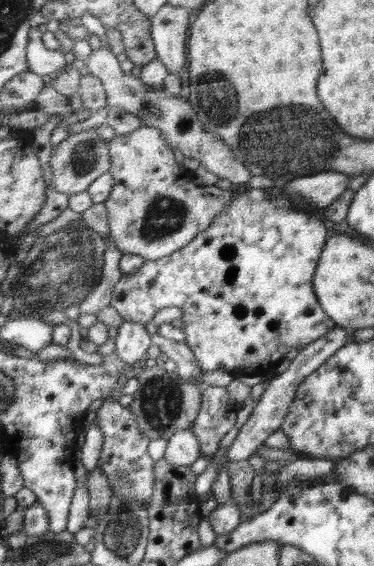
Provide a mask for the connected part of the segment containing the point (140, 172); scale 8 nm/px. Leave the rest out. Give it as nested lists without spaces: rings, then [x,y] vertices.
[[[139,127],[129,135],[119,135],[107,142],[112,161],[110,168],[114,184],[109,197],[104,201],[108,218],[108,235],[123,254],[134,253],[147,261],[170,256],[185,247],[198,233],[205,232],[213,223],[215,216],[230,205],[235,188],[221,189],[219,185],[199,185],[195,181],[195,172],[183,164],[181,153],[171,149],[159,130]]]

